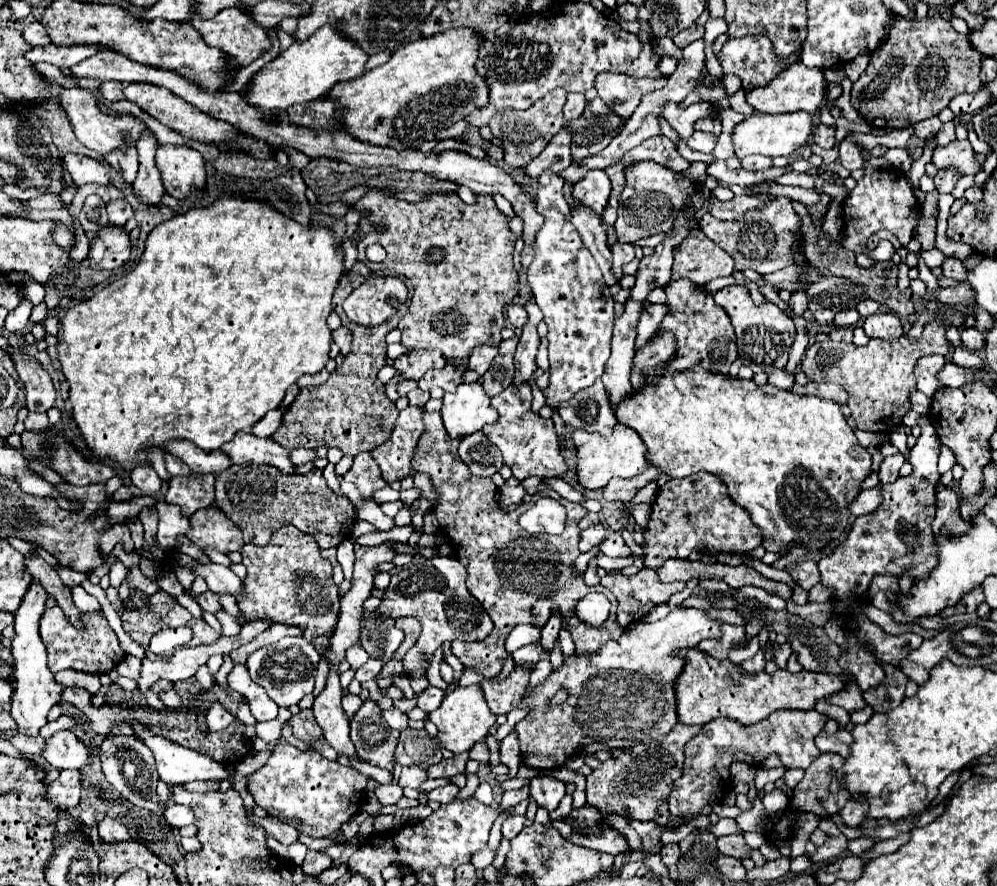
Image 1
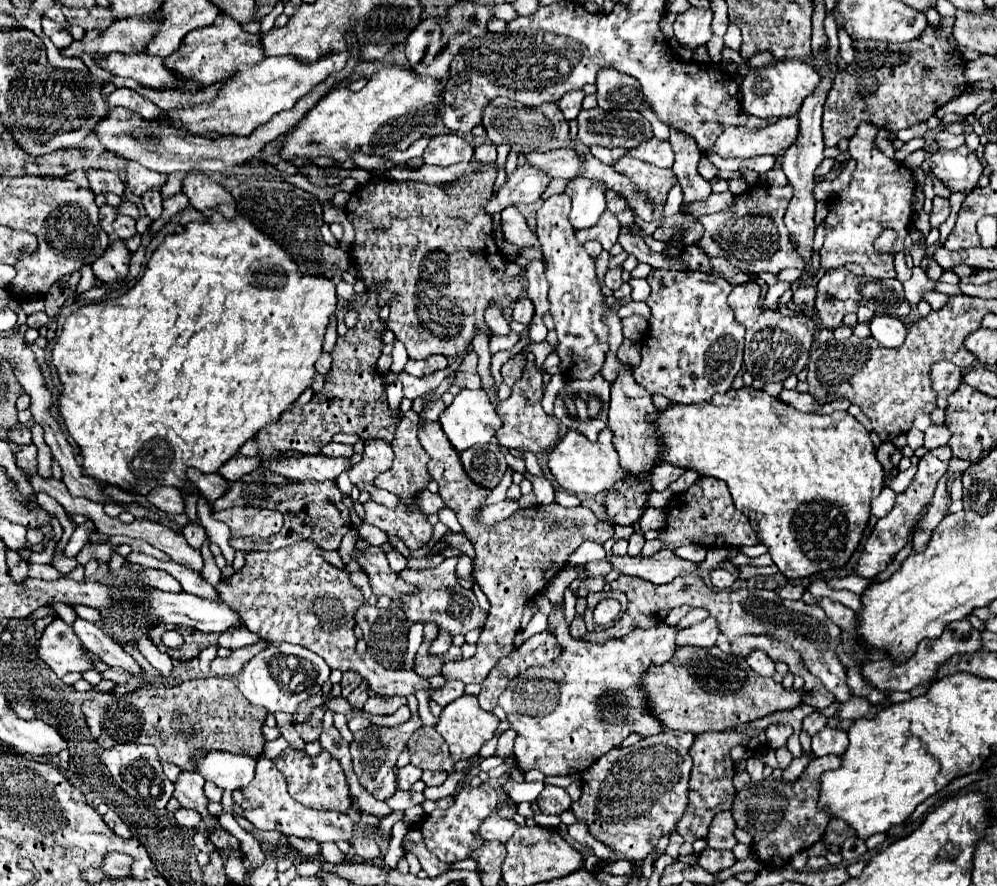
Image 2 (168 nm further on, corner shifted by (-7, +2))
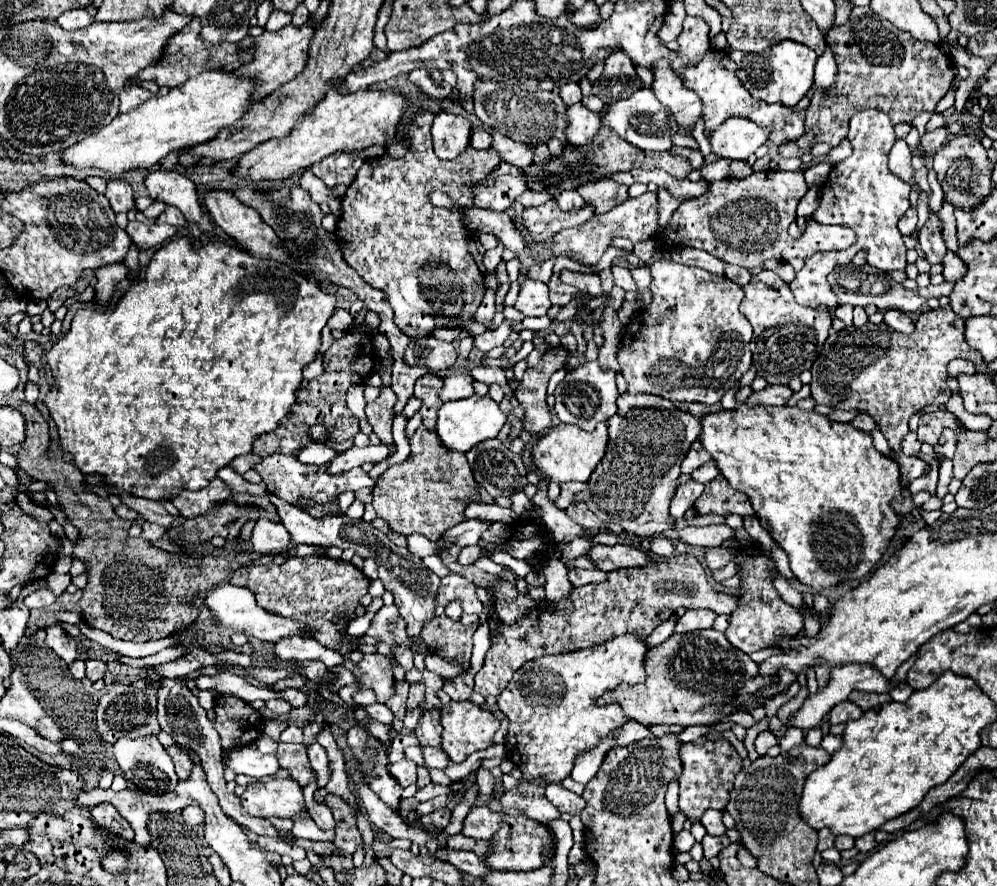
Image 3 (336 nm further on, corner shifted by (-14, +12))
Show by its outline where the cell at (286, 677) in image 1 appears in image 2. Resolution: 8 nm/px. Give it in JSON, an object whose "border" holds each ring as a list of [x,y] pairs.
{"border":[[[268,646],[266,650],[262,650],[260,654],[256,654],[250,662],[246,662],[246,666],[242,668],[240,676],[238,676],[238,688],[240,692],[258,706],[264,706],[268,712],[290,712],[294,714],[296,708],[308,700],[310,696],[318,694],[322,690],[322,684],[328,680],[330,676],[330,668],[328,664],[314,652],[306,654],[304,658],[294,658],[290,656],[292,652],[278,652],[278,646]]]}

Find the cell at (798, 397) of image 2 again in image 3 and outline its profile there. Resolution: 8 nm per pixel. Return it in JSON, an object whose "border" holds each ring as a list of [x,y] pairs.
{"border":[[[767,386],[761,392],[751,392],[751,396],[747,398],[747,406],[783,406],[789,398],[791,398],[791,390],[789,386]]]}

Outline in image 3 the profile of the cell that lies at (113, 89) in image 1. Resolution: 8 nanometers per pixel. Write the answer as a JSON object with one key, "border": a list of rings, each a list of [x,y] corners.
{"border":[[[125,86],[123,92],[121,92],[121,106],[119,110],[121,112],[129,112],[133,108],[137,108],[141,102],[149,100],[151,98],[151,92],[141,88],[141,86]]]}

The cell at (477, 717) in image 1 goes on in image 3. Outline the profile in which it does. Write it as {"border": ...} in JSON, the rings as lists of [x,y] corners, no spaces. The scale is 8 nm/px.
{"border":[[[449,702],[441,710],[441,726],[441,748],[451,760],[463,762],[469,754],[493,744],[499,720],[473,702]]]}

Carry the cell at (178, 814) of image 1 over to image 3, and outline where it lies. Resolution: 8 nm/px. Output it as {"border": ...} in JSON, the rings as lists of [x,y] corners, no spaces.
{"border":[[[187,806],[183,810],[183,820],[191,826],[197,826],[197,824],[203,822],[203,810],[199,806]]]}

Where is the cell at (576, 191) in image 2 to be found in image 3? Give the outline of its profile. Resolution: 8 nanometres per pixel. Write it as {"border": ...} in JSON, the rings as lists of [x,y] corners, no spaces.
{"border":[[[554,199],[537,207],[523,208],[521,224],[531,234],[533,242],[545,244],[549,242],[559,230],[575,228],[593,216],[591,206],[583,206],[581,210],[563,212],[556,206]]]}

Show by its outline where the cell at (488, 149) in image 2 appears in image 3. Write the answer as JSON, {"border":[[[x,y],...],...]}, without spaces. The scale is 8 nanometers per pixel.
{"border":[[[479,128],[479,130],[471,132],[471,146],[473,148],[489,148],[489,144],[491,144],[491,134],[487,130]]]}

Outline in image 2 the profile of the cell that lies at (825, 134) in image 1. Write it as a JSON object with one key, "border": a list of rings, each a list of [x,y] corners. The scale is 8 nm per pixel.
{"border":[[[942,16],[940,26],[928,24],[918,38],[904,44],[874,48],[870,52],[856,48],[856,60],[848,64],[846,72],[836,74],[824,104],[822,132],[826,146],[838,146],[842,138],[852,138],[860,122],[870,122],[888,132],[926,122],[940,106],[968,92],[972,88],[964,76],[968,60],[950,42],[954,20]]]}

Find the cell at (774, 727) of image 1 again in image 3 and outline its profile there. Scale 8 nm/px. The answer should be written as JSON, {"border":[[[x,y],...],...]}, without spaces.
{"border":[[[699,738],[689,744],[681,744],[679,748],[683,772],[679,776],[679,808],[685,812],[685,816],[691,822],[699,822],[703,812],[713,810],[725,810],[727,806],[727,794],[731,792],[731,784],[735,776],[741,772],[743,766],[739,766],[739,754],[727,740],[707,740]]]}

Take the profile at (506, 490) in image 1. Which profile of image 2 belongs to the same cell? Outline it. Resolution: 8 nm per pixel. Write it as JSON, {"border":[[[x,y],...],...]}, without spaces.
{"border":[[[506,498],[498,504],[492,504],[488,508],[484,508],[484,514],[480,514],[480,522],[500,522],[504,518],[508,518],[514,510],[518,508],[518,500],[512,500],[512,498]]]}

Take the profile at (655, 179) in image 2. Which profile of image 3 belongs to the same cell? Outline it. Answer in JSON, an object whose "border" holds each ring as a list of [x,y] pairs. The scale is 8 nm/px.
{"border":[[[601,122],[601,128],[599,128],[599,132],[595,134],[595,138],[591,142],[587,142],[583,146],[571,146],[571,148],[565,146],[561,158],[549,158],[549,162],[543,168],[537,166],[537,164],[525,166],[523,174],[525,174],[525,182],[527,182],[529,190],[533,190],[533,192],[547,190],[555,198],[563,190],[577,190],[579,186],[603,180],[609,174],[640,168],[643,170],[661,168],[661,170],[667,170],[669,174],[681,176],[681,178],[685,178],[693,170],[689,166],[687,158],[679,156],[679,154],[672,154],[670,151],[645,152],[639,150],[639,148],[627,144],[625,140],[621,140],[615,132],[611,132],[609,126],[605,126]]]}

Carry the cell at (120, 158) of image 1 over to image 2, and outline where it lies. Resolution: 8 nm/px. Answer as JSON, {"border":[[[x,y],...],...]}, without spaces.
{"border":[[[128,162],[126,166],[126,186],[136,194],[142,196],[150,188],[160,188],[166,184],[166,174],[156,174],[138,162]]]}

